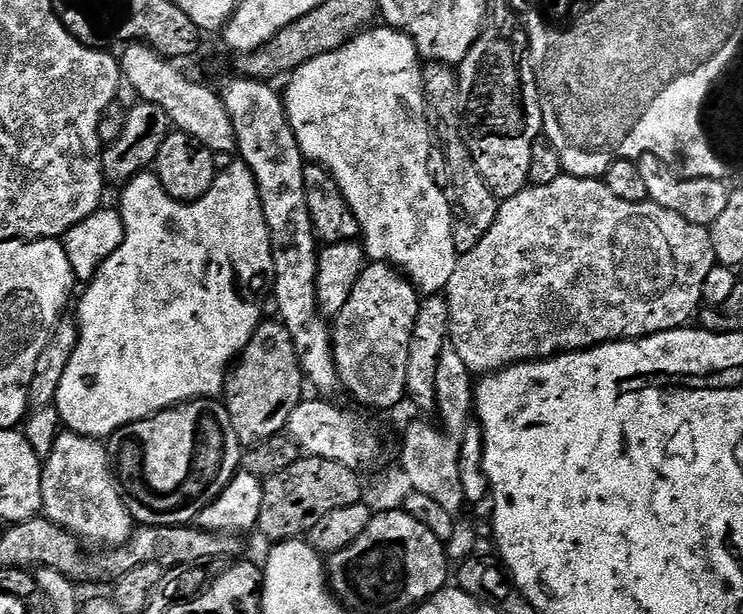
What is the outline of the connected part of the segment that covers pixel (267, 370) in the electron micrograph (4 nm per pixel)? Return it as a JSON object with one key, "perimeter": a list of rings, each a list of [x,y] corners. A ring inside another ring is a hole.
{"perimeter":[[[265,319],[254,330],[250,342],[244,347],[224,381],[222,403],[228,408],[230,423],[234,425],[234,434],[238,434],[241,445],[257,444],[271,436],[281,435],[288,427],[290,414],[294,414],[305,395],[304,388],[306,389],[306,377],[300,369],[300,359],[296,356],[290,330],[286,330],[279,319]]]}

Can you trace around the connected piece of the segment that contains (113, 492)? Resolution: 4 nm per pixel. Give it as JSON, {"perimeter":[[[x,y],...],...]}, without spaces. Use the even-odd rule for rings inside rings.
{"perimeter":[[[67,430],[61,431],[60,435],[57,436],[56,441],[54,442],[54,450],[50,450],[50,454],[46,457],[43,457],[43,468],[41,470],[42,478],[42,502],[43,506],[43,515],[47,519],[54,521],[58,526],[62,526],[67,532],[74,533],[75,536],[79,537],[81,541],[90,544],[90,542],[96,544],[94,546],[103,546],[106,548],[109,547],[120,547],[121,544],[124,544],[125,541],[132,536],[134,531],[134,521],[130,510],[126,506],[126,502],[122,502],[122,494],[118,490],[116,485],[116,479],[112,473],[112,463],[108,457],[108,449],[106,447],[105,441],[103,439],[97,438],[95,436],[83,436],[77,432],[70,432]]]}

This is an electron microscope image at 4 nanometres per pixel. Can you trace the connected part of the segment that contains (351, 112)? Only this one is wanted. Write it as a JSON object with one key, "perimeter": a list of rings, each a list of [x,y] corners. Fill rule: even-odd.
{"perimeter":[[[373,26],[367,32],[358,33],[350,42],[346,42],[346,46],[330,54],[310,58],[310,62],[306,62],[287,77],[286,83],[288,83],[288,89],[283,89],[282,92],[284,109],[290,126],[294,130],[294,138],[298,142],[300,152],[304,155],[305,161],[321,164],[332,175],[334,182],[338,182],[346,202],[350,202],[350,210],[354,210],[354,218],[358,218],[367,259],[378,264],[391,264],[392,267],[400,269],[408,277],[408,281],[424,296],[443,293],[454,274],[458,253],[454,246],[452,204],[448,201],[447,191],[441,185],[440,188],[436,185],[436,180],[432,177],[431,170],[428,169],[428,159],[432,156],[432,148],[434,152],[434,137],[428,126],[428,113],[424,110],[424,70],[422,57],[416,49],[415,42],[405,32],[397,32],[396,29],[387,26]]]}

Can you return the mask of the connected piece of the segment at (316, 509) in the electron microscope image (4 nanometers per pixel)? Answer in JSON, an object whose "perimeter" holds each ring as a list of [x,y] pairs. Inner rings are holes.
{"perimeter":[[[301,455],[294,466],[267,477],[262,494],[262,514],[258,514],[256,528],[268,542],[295,540],[303,537],[318,518],[330,514],[330,510],[342,510],[342,506],[354,506],[364,499],[365,485],[360,484],[361,473],[355,468],[342,466],[330,458]]]}

